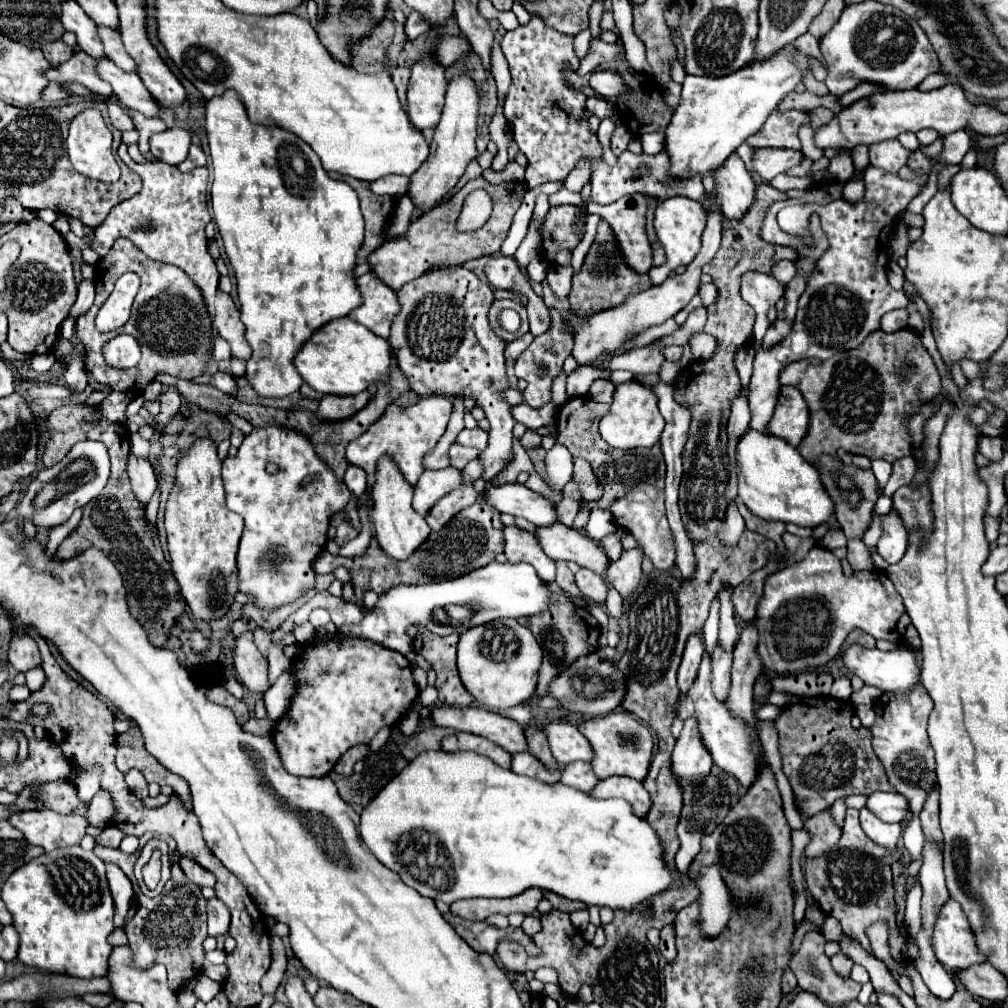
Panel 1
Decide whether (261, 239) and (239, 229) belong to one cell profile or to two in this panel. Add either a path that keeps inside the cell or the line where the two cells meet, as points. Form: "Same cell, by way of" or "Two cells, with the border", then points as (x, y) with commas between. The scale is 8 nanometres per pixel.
Same cell, by way of (250, 234)

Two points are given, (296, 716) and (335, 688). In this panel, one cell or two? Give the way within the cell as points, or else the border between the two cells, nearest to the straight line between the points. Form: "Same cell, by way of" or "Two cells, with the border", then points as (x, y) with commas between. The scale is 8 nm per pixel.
Same cell, by way of (312, 701)

